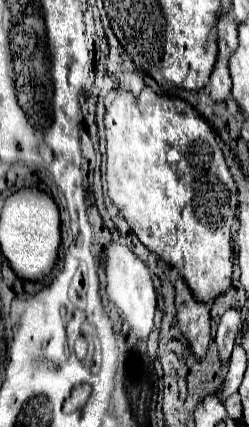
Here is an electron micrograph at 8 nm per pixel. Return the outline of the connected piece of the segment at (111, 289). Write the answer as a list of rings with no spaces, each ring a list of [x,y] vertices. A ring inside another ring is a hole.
[[[113,242],[107,248],[107,296],[119,308],[125,322],[137,332],[137,336],[147,342],[153,330],[153,320],[157,312],[157,294],[147,266],[121,242]]]

